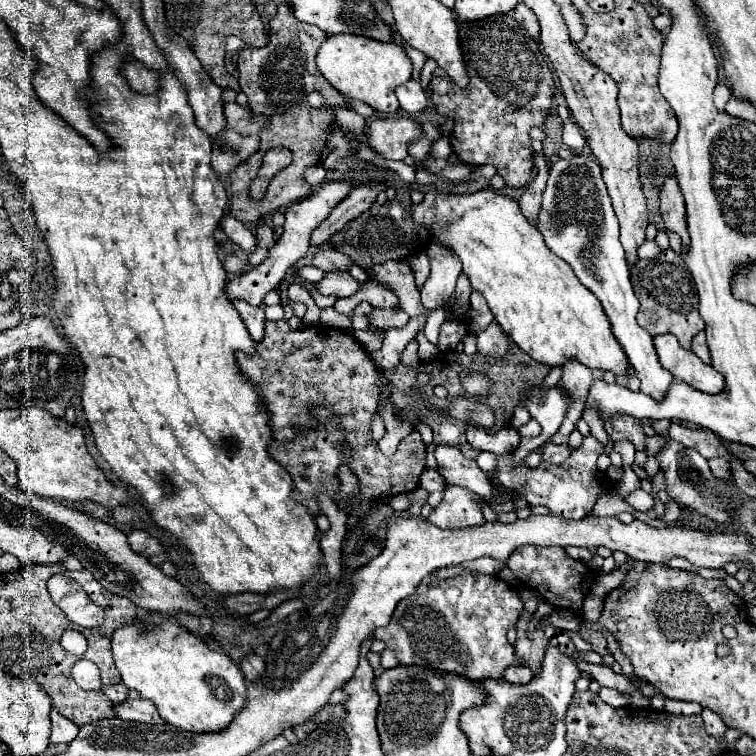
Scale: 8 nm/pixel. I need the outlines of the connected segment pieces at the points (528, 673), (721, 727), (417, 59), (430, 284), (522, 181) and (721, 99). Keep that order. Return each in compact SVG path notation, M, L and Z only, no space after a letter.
M511 667L511 669L505 671L503 679L509 681L509 683L515 683L515 685L525 685L525 683L531 681L533 675L535 675L535 673L533 673L529 667Z
M705 709L705 711L701 713L701 717L703 717L703 723L705 723L705 731L707 731L709 735L713 735L713 737L725 737L727 725L723 723L723 719L721 719L717 713Z
M407 47L405 49L407 51L407 55L409 55L409 59L411 59L411 63L413 63L413 79L421 79L421 69L423 69L423 65L425 65L425 61L427 61L427 57L423 55L423 53L419 53L419 51L415 51L415 49L411 49L411 47Z
M439 241L429 245L427 255L431 261L431 273L421 287L421 303L425 309L437 309L455 291L455 281L461 273L461 261L451 249L439 245Z
M495 15L485 21L475 21L475 23L461 23L459 25L459 37L461 37L461 49L463 49L463 59L467 63L469 71L469 87L459 89L455 81L443 73L443 69L433 71L433 91L431 99L437 107L437 113L443 117L449 117L455 121L455 127L449 135L449 143L455 151L455 155L465 163L465 165L493 165L497 173L505 179L505 185L509 187L525 187L531 177L533 177L533 149L531 149L531 137L529 131L533 127L543 125L547 109L551 107L553 95L555 95L555 81L553 81L553 71L549 65L549 59L541 51L537 43L523 33L523 27L511 17L511 15Z
M719 81L717 87L715 87L715 107L723 109L725 103L729 101L729 95L731 95L731 89L723 81Z

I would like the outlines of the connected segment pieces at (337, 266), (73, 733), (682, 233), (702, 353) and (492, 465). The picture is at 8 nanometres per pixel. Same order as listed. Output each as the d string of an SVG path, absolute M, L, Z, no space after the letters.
M334 248L319 249L313 257L313 265L323 271L348 271L351 263L353 261L347 255Z
M51 709L51 743L69 744L79 733L79 727L71 723L67 717L61 717L55 709Z
M667 177L661 189L661 217L667 231L673 231L681 237L683 245L689 247L689 233L687 233L687 219L685 219L685 199L675 177Z
M705 331L697 333L693 337L693 345L691 345L691 351L703 361L703 363L711 363L711 355L709 355L709 347L707 347L707 341L705 341Z
M481 453L479 457L477 457L477 465L489 475L489 473L493 473L495 469L497 469L497 457L493 455L493 453Z

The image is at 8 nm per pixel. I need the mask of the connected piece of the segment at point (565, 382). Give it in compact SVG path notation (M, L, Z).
M567 361L563 365L563 377L557 383L557 387L563 389L563 393L569 399L569 405L567 405L565 421L561 423L559 431L551 437L553 443L565 445L569 441L569 435L577 427L577 421L581 419L581 413L585 409L589 389L591 389L593 381L597 381L597 379L603 379L603 375L595 375L593 369L587 369L585 365L579 365L577 361Z

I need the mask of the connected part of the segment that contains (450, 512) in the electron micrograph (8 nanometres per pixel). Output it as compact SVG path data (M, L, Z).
M445 487L443 501L435 507L429 521L433 525L437 525L439 529L463 529L463 527L473 527L473 525L483 525L485 523L479 503L473 501L473 493L463 489L463 487Z

